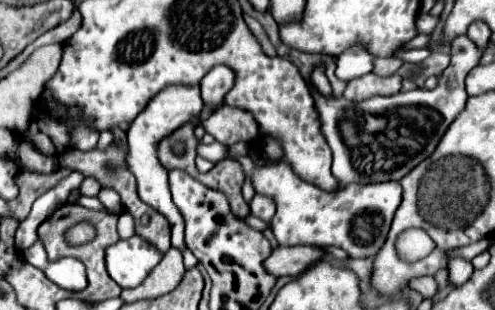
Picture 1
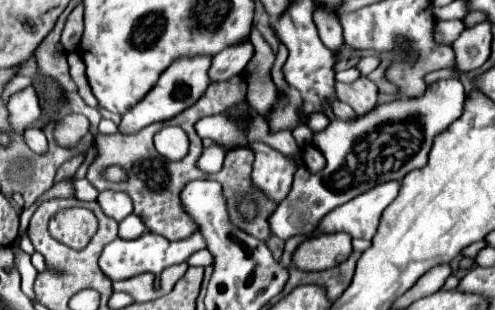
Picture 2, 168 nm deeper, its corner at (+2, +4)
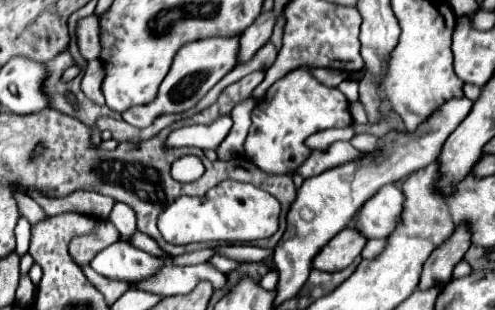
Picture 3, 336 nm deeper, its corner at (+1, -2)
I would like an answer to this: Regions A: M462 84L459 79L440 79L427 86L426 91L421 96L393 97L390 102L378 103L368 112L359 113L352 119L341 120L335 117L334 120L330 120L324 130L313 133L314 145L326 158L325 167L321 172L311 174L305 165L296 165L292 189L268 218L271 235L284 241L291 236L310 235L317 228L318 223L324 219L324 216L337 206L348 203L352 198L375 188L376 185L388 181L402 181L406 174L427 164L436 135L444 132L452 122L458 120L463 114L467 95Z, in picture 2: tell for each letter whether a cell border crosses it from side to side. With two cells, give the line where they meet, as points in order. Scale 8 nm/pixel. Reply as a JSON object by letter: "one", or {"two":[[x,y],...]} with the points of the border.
{"A":"one"}

